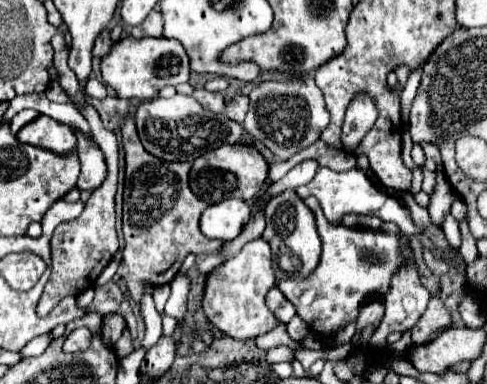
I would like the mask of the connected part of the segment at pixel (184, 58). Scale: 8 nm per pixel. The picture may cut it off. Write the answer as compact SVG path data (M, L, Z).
M121 38L107 56L101 58L101 74L103 82L111 86L119 98L137 98L137 100L153 100L157 92L165 86L177 86L189 80L189 56L185 48L177 40L167 38Z

